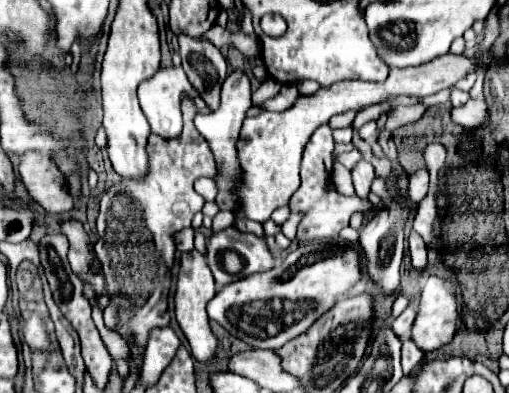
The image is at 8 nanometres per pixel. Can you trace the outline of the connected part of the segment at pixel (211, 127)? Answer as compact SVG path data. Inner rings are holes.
M233 70L228 74L223 84L221 85L221 101L217 112L205 112L205 114L197 114L193 124L195 128L203 134L203 138L207 138L213 154L215 154L215 162L217 162L217 188L219 188L219 196L217 196L217 204L219 208L225 210L233 210L237 212L237 202L235 202L235 186L237 186L237 176L241 174L239 162L237 162L237 154L235 154L235 142L239 138L239 130L241 130L241 122L245 120L245 112L251 106L251 80L247 76L245 70Z

